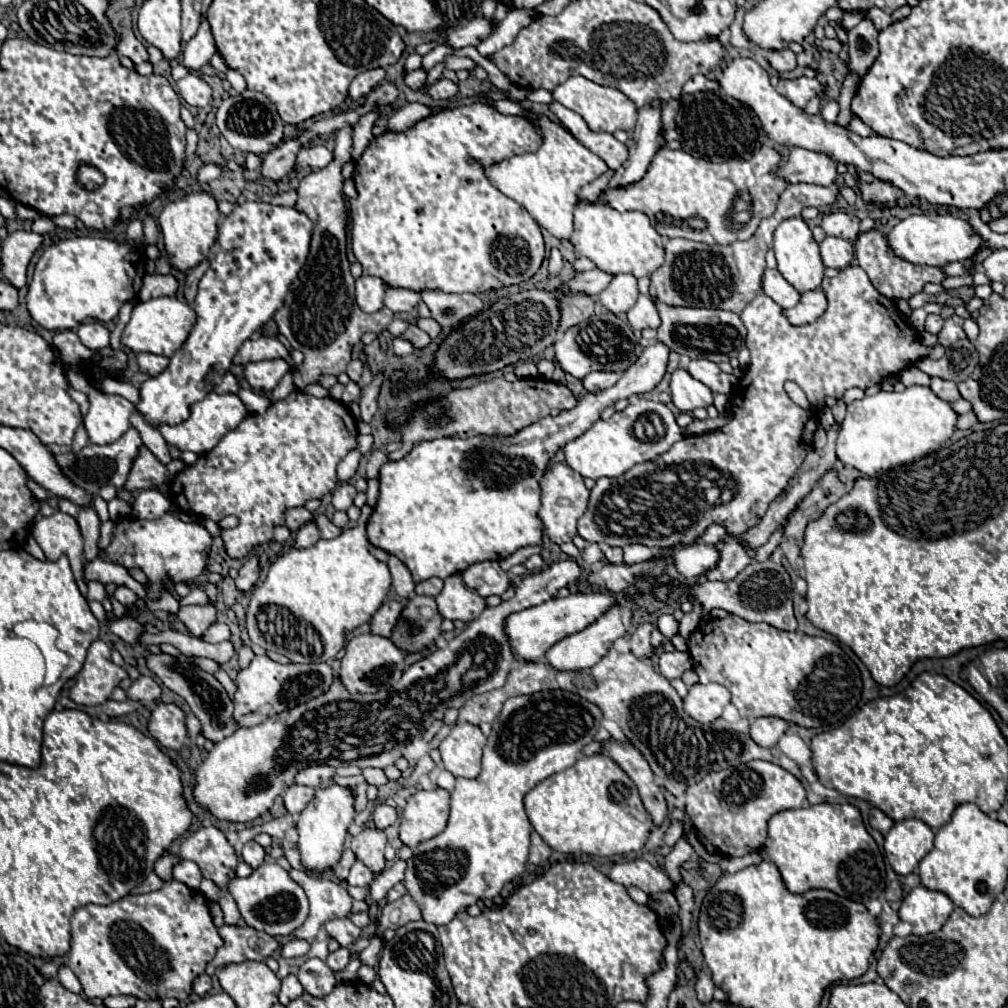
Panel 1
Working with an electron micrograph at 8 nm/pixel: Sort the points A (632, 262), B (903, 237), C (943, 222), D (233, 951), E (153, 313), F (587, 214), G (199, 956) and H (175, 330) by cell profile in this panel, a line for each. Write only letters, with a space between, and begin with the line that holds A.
A F
B C
D
E H
G

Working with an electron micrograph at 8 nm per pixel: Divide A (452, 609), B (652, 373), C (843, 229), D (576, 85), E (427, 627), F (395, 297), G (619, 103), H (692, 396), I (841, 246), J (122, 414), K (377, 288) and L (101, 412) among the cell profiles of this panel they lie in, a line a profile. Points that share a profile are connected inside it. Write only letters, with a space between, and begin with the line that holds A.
A
B
C
D G
E
F
H
I
J L
K

